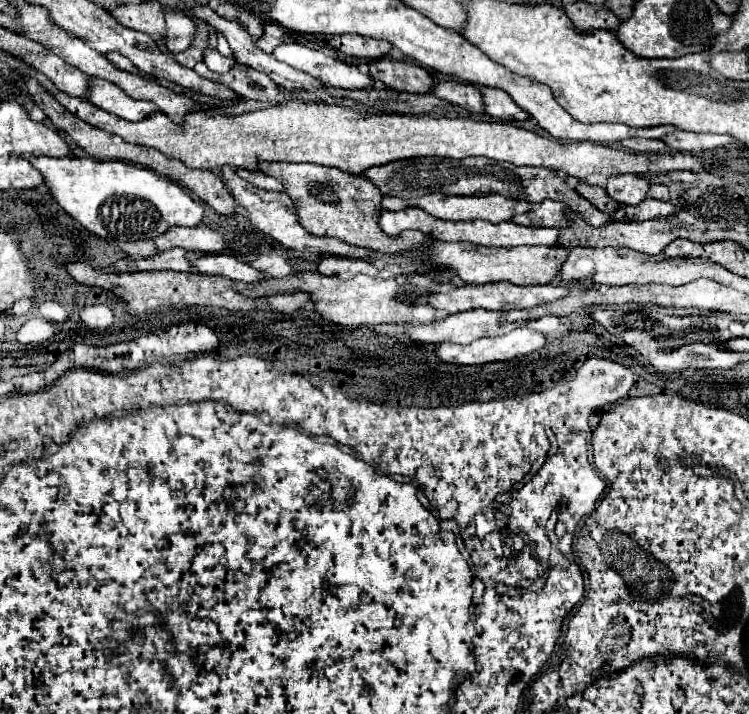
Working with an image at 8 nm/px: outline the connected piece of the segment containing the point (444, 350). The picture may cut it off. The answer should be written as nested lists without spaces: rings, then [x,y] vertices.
[[[519,326],[505,336],[481,338],[467,346],[445,342],[439,346],[437,356],[443,362],[453,362],[453,364],[487,364],[533,354],[541,350],[545,344],[547,344],[545,334],[529,330],[527,326]]]

